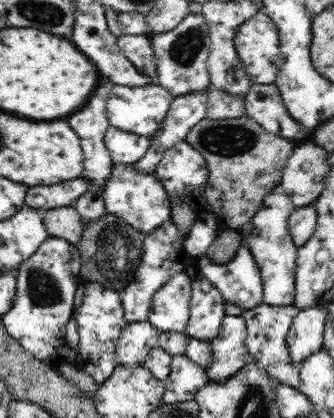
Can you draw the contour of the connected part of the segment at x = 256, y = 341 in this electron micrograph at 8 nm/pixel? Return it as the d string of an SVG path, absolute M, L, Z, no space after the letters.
M263 302L260 306L241 313L247 329L246 347L250 360L257 362L278 382L296 389L299 389L301 383L300 366L291 361L287 346L287 335L292 322L294 322L294 316L300 311L294 305L272 306Z

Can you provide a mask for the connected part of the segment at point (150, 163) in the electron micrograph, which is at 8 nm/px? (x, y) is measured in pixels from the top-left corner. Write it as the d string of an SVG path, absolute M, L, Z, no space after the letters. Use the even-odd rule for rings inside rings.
M206 90L174 97L161 129L150 138L150 148L133 165L140 172L155 174L164 152L184 141L184 136L192 130L192 126L206 118L207 105Z

